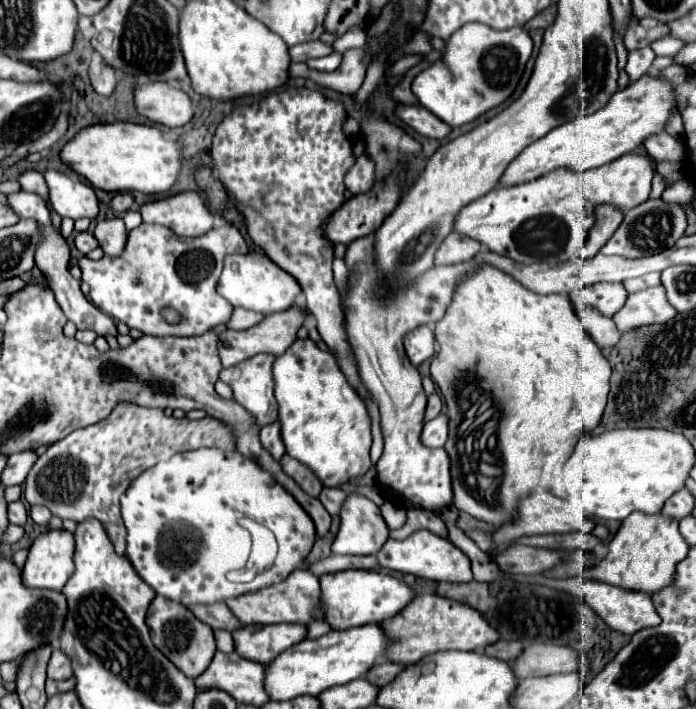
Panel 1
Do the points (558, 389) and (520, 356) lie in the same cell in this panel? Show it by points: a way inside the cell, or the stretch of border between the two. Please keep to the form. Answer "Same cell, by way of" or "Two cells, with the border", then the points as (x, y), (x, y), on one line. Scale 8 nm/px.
Same cell, by way of (540, 370)

